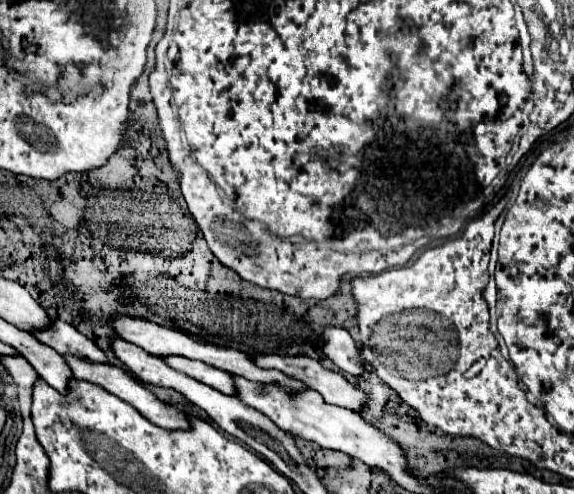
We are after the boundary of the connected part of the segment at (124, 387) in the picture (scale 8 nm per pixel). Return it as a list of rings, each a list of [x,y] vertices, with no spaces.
[[[66,358],[66,362],[72,366],[74,370],[74,376],[78,380],[86,380],[86,382],[92,382],[92,384],[98,384],[100,388],[104,388],[106,392],[118,396],[120,400],[128,402],[130,406],[134,406],[144,418],[148,418],[152,424],[160,426],[160,428],[166,428],[166,430],[190,430],[190,420],[184,412],[180,412],[178,408],[166,404],[166,402],[160,402],[150,390],[146,390],[130,372],[118,368],[118,366],[110,366],[110,364],[94,364],[94,362],[82,362],[78,358]]]

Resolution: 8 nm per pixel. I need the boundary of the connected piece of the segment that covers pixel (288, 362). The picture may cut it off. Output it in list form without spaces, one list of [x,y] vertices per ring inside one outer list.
[[[256,356],[254,358],[262,368],[276,368],[300,382],[304,382],[308,388],[316,390],[322,394],[322,398],[328,402],[328,404],[334,404],[334,406],[342,406],[342,408],[350,408],[350,410],[356,410],[356,412],[362,412],[366,406],[368,406],[368,396],[364,390],[360,390],[358,386],[350,384],[340,372],[332,372],[332,370],[326,370],[320,366],[320,362],[314,362],[312,358],[282,358],[282,356]]]

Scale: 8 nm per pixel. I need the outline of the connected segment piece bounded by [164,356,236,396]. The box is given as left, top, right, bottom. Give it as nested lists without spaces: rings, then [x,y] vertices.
[[[164,358],[164,362],[174,368],[174,370],[180,370],[188,376],[192,376],[194,380],[202,382],[202,384],[208,384],[216,390],[220,390],[222,394],[228,394],[228,396],[234,396],[236,394],[236,384],[234,384],[234,378],[220,370],[220,368],[214,368],[214,366],[208,366],[204,362],[198,362],[198,360],[188,360],[188,358]]]

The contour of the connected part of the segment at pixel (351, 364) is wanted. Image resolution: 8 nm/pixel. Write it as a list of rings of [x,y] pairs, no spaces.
[[[330,328],[324,334],[326,338],[326,356],[346,374],[362,376],[364,374],[364,358],[360,346],[354,338],[342,328]]]

